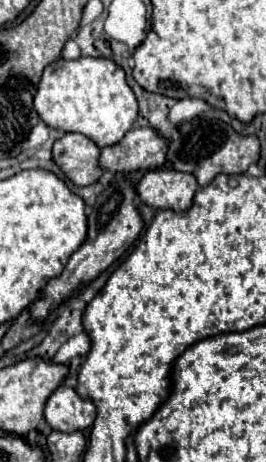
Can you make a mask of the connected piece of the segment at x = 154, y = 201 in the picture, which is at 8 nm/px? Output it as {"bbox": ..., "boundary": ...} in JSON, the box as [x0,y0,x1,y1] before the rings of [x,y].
{"bbox":[137,169,199,211],"boundary":[[[153,169],[137,185],[139,199],[155,209],[187,211],[193,205],[193,195],[199,185],[195,175],[173,171],[173,169]]]}

